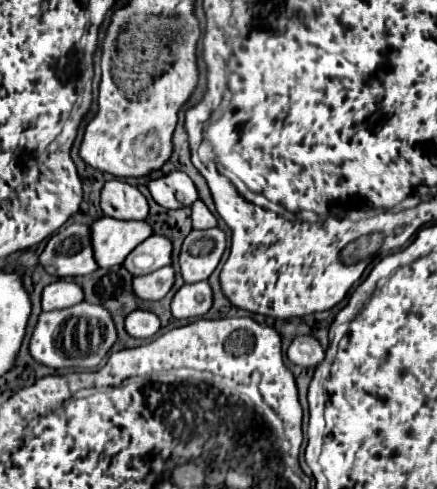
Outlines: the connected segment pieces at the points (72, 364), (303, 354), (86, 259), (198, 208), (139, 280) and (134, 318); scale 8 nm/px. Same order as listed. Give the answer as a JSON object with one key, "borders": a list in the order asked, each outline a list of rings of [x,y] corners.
{"borders":[[[[78,303],[62,311],[42,313],[30,337],[30,355],[50,369],[94,369],[116,341],[116,327],[110,313],[92,303]]],[[[296,337],[288,349],[288,359],[300,367],[316,367],[324,361],[324,349],[314,337]]],[[[74,223],[56,231],[42,251],[40,263],[46,273],[58,279],[84,277],[94,273],[98,265],[92,253],[90,227]]],[[[202,199],[194,201],[194,205],[192,205],[192,227],[194,229],[210,229],[214,225],[218,225],[216,215],[204,205]]],[[[170,265],[158,269],[154,273],[148,273],[148,275],[142,275],[142,277],[134,277],[134,281],[132,281],[134,293],[144,301],[162,299],[170,291],[172,285],[174,285],[174,269]]],[[[134,309],[132,313],[126,315],[124,327],[126,327],[128,335],[134,339],[148,339],[148,337],[156,335],[156,331],[160,329],[160,319],[152,311]]]]}

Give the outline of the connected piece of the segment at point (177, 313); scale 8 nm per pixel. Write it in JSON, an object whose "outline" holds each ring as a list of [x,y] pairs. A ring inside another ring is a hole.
{"outline":[[[208,281],[182,285],[172,299],[172,315],[176,319],[202,317],[208,313],[210,305],[212,305],[212,289]]]}

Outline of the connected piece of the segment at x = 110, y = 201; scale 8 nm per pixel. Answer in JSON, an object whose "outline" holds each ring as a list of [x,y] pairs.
{"outline":[[[112,179],[102,187],[100,207],[104,215],[116,219],[146,219],[150,211],[148,201],[138,187],[120,179]]]}

